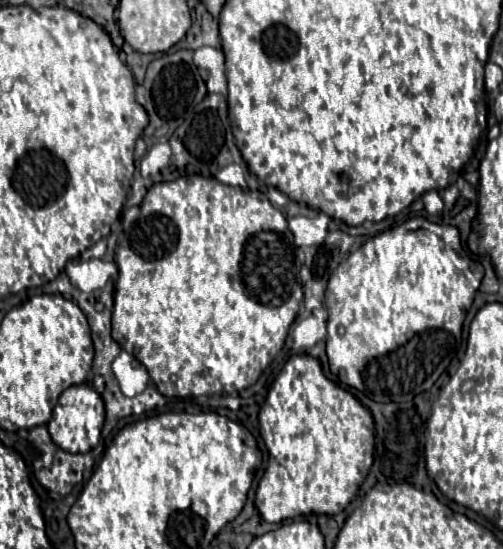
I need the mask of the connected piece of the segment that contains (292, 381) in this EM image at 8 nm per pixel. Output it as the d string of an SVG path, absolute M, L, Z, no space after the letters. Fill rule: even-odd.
M295 355L285 363L273 387L269 389L265 405L259 411L259 425L261 437L269 451L269 461L257 487L255 507L267 523L281 523L285 519L311 513L337 515L351 503L373 463L373 417L359 401L355 401L349 391L337 387L323 375L321 363L317 359L309 355Z

